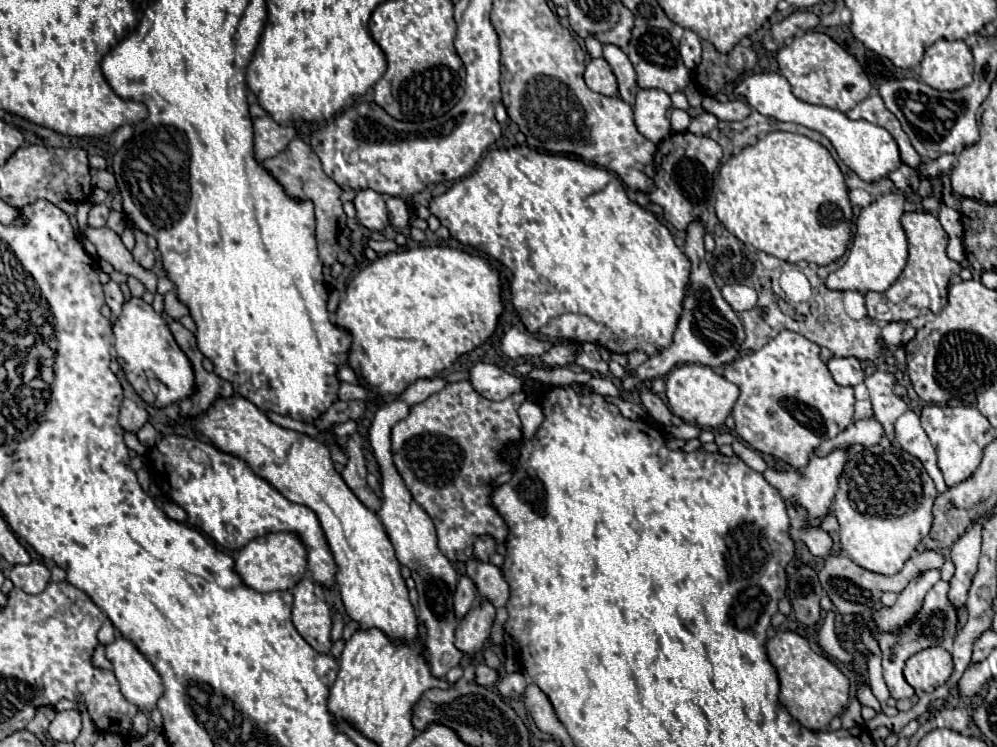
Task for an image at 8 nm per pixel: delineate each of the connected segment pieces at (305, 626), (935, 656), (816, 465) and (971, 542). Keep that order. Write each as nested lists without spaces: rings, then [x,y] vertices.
[[[303,578],[293,588],[293,624],[297,632],[321,654],[331,654],[331,610],[315,594],[315,586],[309,578]]]
[[[931,646],[913,654],[905,662],[903,672],[907,682],[913,686],[920,698],[925,692],[933,692],[937,686],[943,686],[949,680],[953,672],[953,660],[947,650]]]
[[[835,450],[835,452],[831,452],[825,458],[813,456],[809,466],[807,466],[807,470],[801,472],[801,474],[797,474],[797,472],[777,472],[777,470],[769,468],[765,472],[765,478],[767,478],[767,482],[771,486],[775,486],[781,492],[781,496],[785,500],[791,500],[793,504],[799,504],[799,506],[803,506],[809,512],[809,524],[819,526],[821,518],[831,508],[831,500],[833,500],[833,494],[837,490],[837,480],[839,480],[839,474],[843,472],[845,456],[847,456],[845,450]]]
[[[975,522],[951,548],[951,560],[955,562],[955,576],[951,578],[949,602],[953,608],[961,610],[965,606],[965,596],[969,592],[969,584],[977,572],[977,562],[981,554],[981,524]]]

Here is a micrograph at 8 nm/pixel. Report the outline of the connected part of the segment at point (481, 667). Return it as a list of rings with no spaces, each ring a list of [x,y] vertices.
[[[477,664],[477,668],[475,668],[475,682],[477,682],[477,684],[481,684],[481,686],[491,686],[491,684],[495,684],[497,678],[499,678],[499,674],[497,674],[495,670],[487,668],[485,664]]]

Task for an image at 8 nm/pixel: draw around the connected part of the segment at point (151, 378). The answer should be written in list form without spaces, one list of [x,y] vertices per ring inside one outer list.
[[[131,298],[123,304],[121,316],[113,324],[115,352],[129,384],[151,406],[163,408],[175,404],[193,392],[193,370],[187,356],[173,340],[165,320],[141,298]]]

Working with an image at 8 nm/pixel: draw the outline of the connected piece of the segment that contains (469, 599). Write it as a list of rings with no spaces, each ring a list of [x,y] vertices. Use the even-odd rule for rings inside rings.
[[[461,576],[459,584],[457,584],[457,590],[455,590],[455,596],[453,596],[453,610],[455,610],[455,618],[461,620],[475,604],[477,600],[477,592],[475,592],[475,584],[467,578],[467,576]]]

